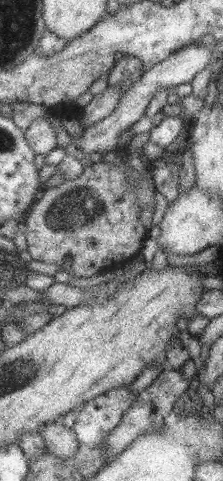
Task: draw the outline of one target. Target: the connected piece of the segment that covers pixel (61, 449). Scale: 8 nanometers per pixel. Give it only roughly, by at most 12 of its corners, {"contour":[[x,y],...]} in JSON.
{"contour":[[58,420],[39,434],[49,452],[72,459],[80,446],[73,429]]}

